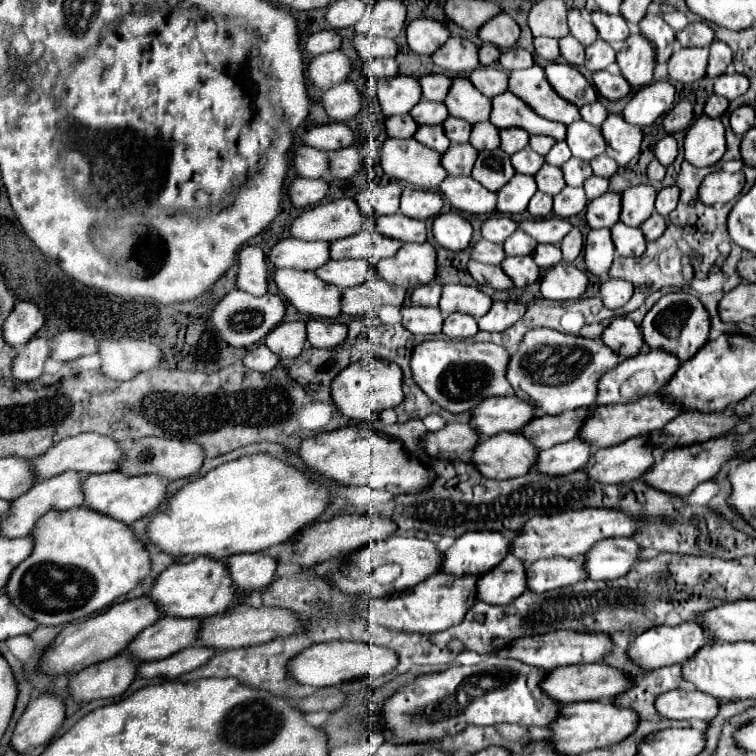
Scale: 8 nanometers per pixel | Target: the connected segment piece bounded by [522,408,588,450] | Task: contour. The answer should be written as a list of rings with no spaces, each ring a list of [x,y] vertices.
[[[588,410],[582,412],[564,412],[560,416],[534,416],[524,428],[522,434],[536,446],[536,450],[548,450],[560,442],[576,438],[576,428],[580,420],[588,416]]]

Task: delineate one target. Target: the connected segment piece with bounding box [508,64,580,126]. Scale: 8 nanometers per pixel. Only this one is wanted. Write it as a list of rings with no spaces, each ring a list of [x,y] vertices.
[[[538,64],[528,70],[510,72],[508,90],[546,120],[560,122],[564,126],[580,120],[578,108],[574,104],[568,104],[568,100],[564,100],[554,92],[554,88],[550,88],[544,70]]]

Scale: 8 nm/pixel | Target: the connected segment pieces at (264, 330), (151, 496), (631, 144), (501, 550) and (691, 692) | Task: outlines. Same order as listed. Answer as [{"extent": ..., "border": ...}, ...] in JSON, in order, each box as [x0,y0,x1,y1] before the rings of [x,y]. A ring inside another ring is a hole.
[{"extent":[212,288,284,348],"border":[[[234,288],[232,292],[228,292],[212,310],[212,322],[216,326],[216,330],[220,332],[220,336],[234,348],[246,348],[256,344],[258,340],[262,340],[272,328],[276,328],[284,318],[284,302],[280,300],[280,296],[272,296],[266,294],[262,298],[256,298],[248,292],[242,292],[238,288]]]},{"extent":[82,472,166,524],"border":[[[122,472],[90,474],[82,480],[84,504],[100,514],[108,514],[114,520],[130,524],[150,512],[154,512],[166,494],[166,482],[160,476],[124,476]]]},{"extent":[600,114,642,166],"border":[[[610,114],[600,126],[606,140],[606,154],[618,164],[626,166],[638,152],[642,144],[642,130],[632,128],[620,114]]]},{"extent":[440,532,510,576],"border":[[[466,532],[456,538],[446,552],[442,552],[440,570],[452,576],[484,574],[492,564],[504,560],[508,544],[510,540],[496,532]]]},{"extent":[654,688,720,722],"border":[[[674,688],[664,694],[660,694],[654,702],[660,716],[670,720],[688,720],[688,718],[700,718],[704,722],[710,722],[720,702],[712,700],[710,696],[704,696],[702,692],[696,692],[694,688]]]}]

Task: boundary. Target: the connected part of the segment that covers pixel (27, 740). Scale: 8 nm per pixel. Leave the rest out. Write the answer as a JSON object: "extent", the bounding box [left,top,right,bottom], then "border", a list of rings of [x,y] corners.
{"extent":[10,692,66,754],"border":[[[48,692],[32,700],[14,728],[10,740],[12,748],[16,748],[18,754],[26,754],[28,750],[50,742],[62,726],[64,714],[66,706],[56,694]]]}

